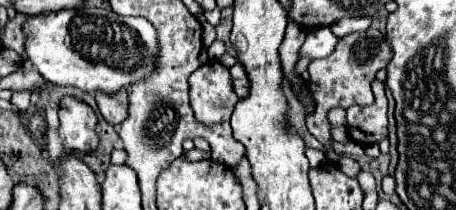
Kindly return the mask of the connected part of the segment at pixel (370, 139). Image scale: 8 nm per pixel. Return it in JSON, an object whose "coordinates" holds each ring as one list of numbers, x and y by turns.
{"coordinates":[[375,79,372,84,375,101,369,106,347,108,347,130,351,140,367,146,379,144,388,137,388,99,385,96,385,83]]}

